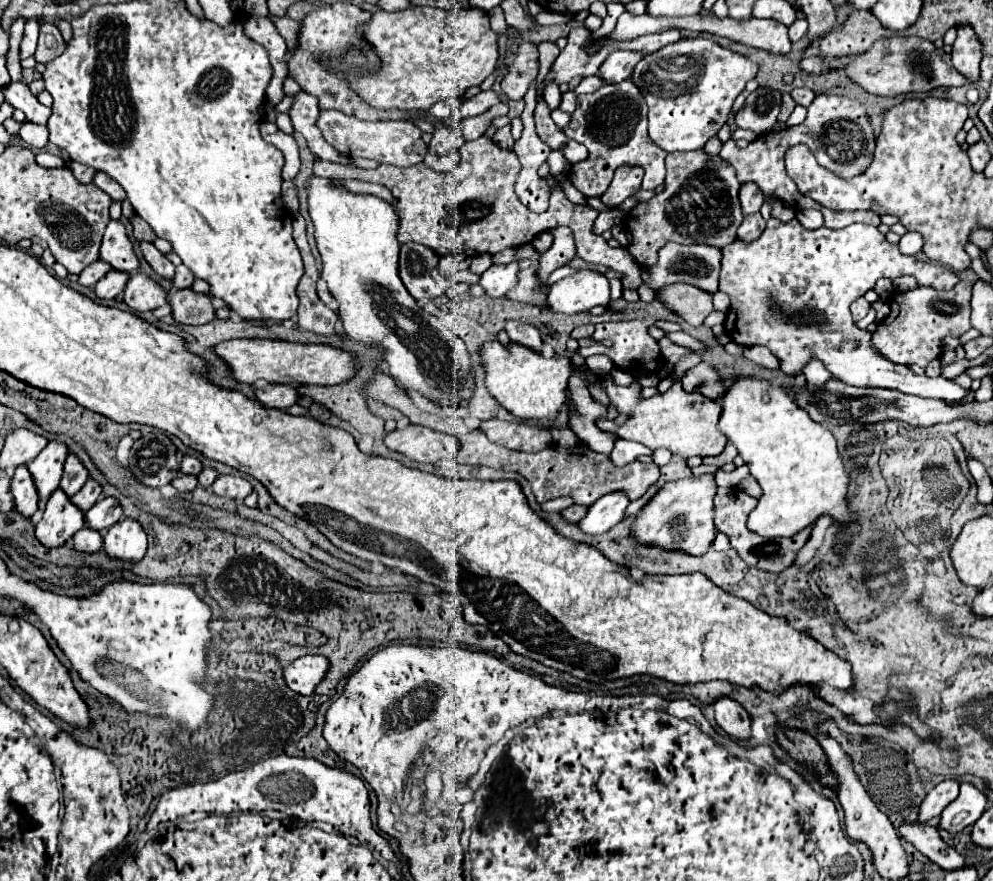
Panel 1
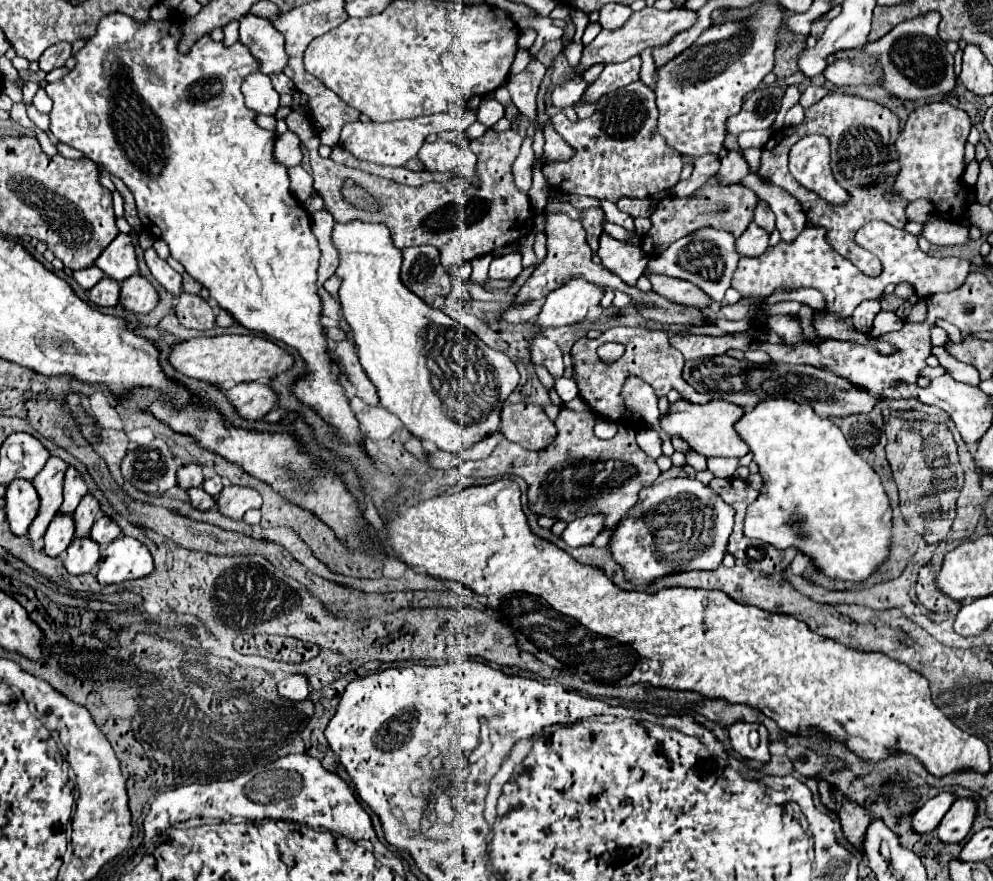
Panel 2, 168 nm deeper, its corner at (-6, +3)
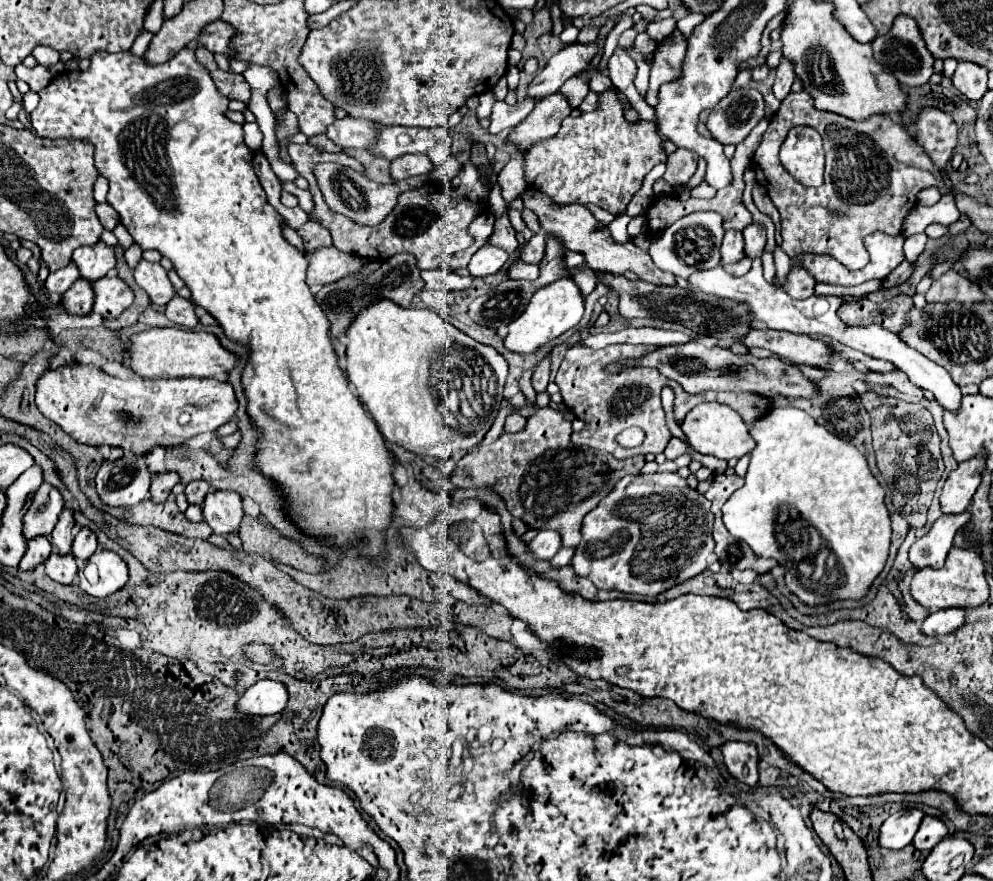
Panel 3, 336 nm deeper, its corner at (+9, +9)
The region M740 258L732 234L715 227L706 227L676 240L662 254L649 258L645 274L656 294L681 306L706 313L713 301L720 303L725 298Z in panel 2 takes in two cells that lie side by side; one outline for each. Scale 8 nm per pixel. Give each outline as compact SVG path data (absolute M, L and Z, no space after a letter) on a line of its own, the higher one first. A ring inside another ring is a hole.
M706 227L676 240L662 254L649 258L645 274L669 276L691 282L712 297L713 301L720 303L731 287L731 280L740 258L741 254L736 251L732 234L715 227Z
M647 275L652 283L652 291L681 306L693 307L708 312L712 297L691 282L662 275Z

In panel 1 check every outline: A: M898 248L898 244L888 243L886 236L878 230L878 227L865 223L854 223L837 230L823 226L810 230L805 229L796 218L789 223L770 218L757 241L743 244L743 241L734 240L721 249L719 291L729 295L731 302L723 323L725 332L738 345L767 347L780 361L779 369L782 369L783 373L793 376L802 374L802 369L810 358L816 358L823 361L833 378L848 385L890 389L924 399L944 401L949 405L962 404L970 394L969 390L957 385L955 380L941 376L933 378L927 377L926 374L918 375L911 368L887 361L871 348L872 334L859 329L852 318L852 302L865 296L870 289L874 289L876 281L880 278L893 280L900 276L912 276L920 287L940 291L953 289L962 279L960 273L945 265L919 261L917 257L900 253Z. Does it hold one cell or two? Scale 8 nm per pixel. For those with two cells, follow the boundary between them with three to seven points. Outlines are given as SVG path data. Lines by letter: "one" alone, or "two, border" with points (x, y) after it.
A: one

